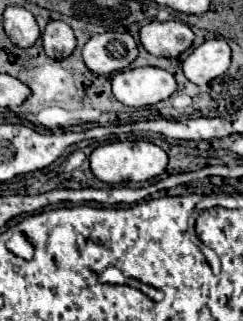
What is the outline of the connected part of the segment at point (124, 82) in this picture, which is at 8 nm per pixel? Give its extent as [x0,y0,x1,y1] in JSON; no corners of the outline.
[112,66,176,106]

